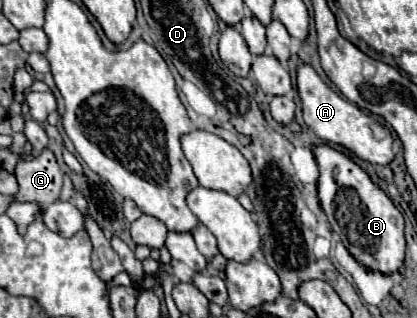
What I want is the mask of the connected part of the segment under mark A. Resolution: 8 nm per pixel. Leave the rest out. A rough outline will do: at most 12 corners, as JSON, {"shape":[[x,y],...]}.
{"shape":[[297,66],[303,120],[369,164],[393,160],[389,128]]}

